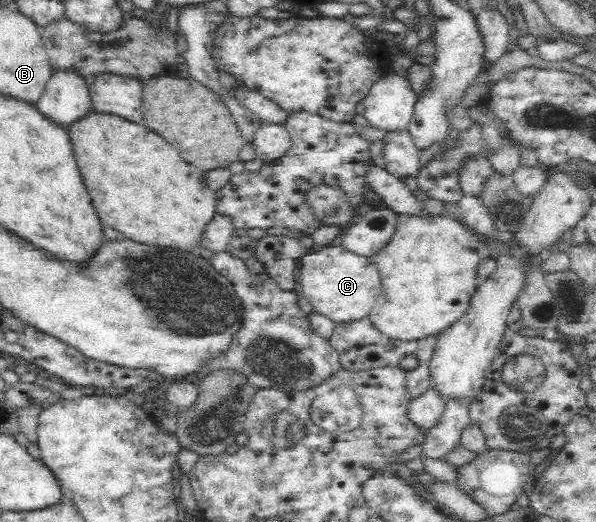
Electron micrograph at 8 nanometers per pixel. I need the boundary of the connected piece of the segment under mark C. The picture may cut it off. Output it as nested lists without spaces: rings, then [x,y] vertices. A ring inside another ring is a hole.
[[[337,242],[309,250],[300,258],[299,296],[310,302],[313,311],[335,323],[360,320],[369,316],[382,292],[380,274],[364,256],[346,250]]]

